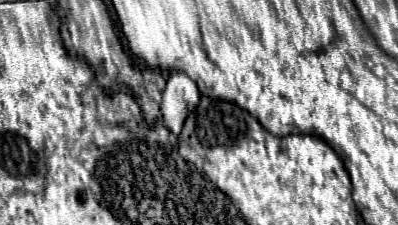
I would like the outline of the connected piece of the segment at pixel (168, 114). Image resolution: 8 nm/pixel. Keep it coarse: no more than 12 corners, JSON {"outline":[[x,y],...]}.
{"outline":[[172,72],[162,94],[162,124],[180,134],[200,92],[184,72]]}

